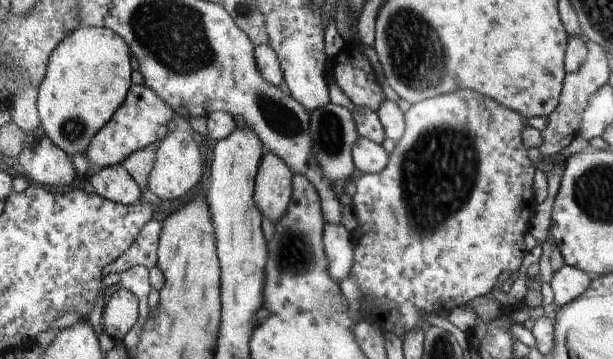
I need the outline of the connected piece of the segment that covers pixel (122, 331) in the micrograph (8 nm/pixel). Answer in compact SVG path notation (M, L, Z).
M119 286L109 291L106 305L103 307L102 324L103 332L107 332L115 343L123 341L123 337L136 325L138 317L140 317L140 304L134 293Z

